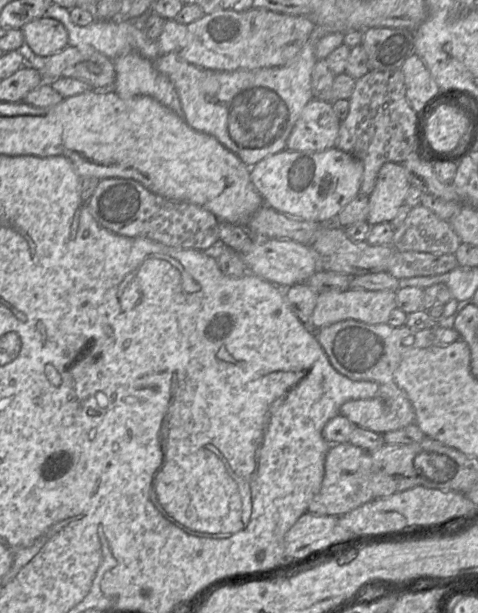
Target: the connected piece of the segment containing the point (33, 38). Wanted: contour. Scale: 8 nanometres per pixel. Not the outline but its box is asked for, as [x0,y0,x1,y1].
[22,16,68,67]

